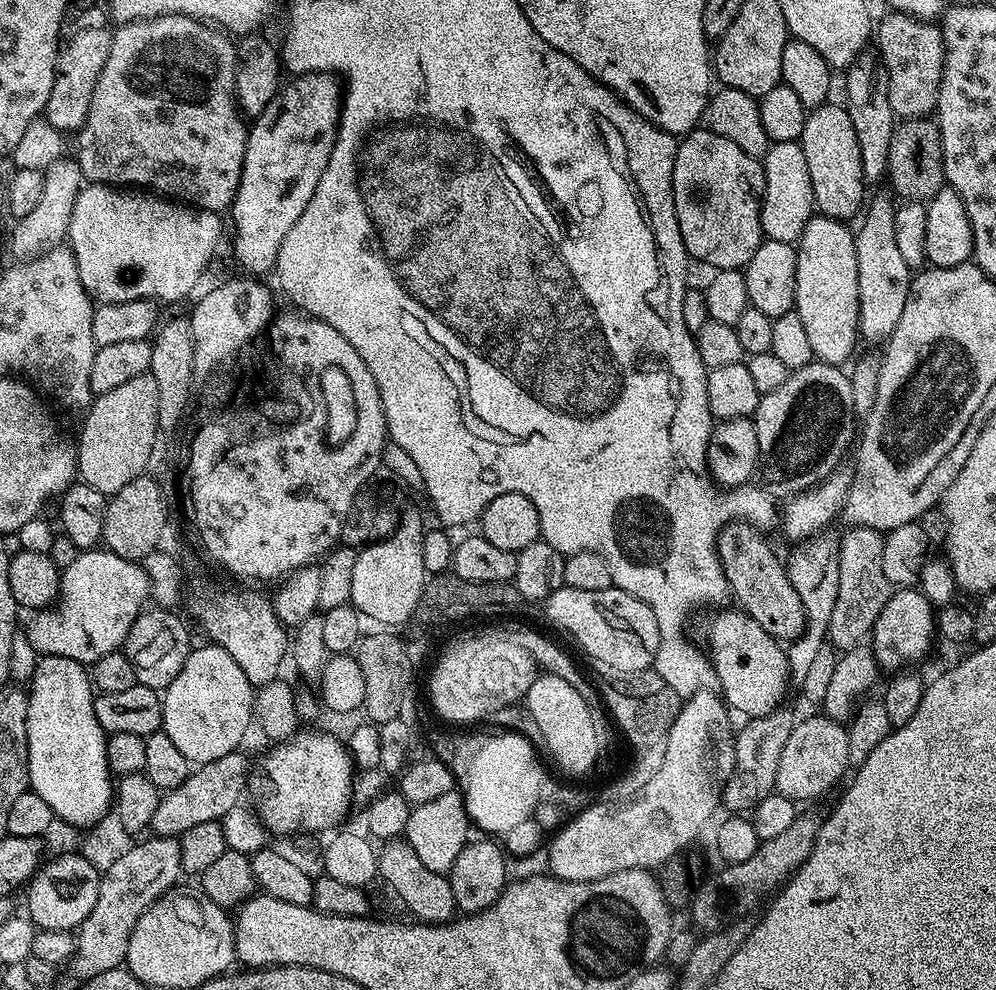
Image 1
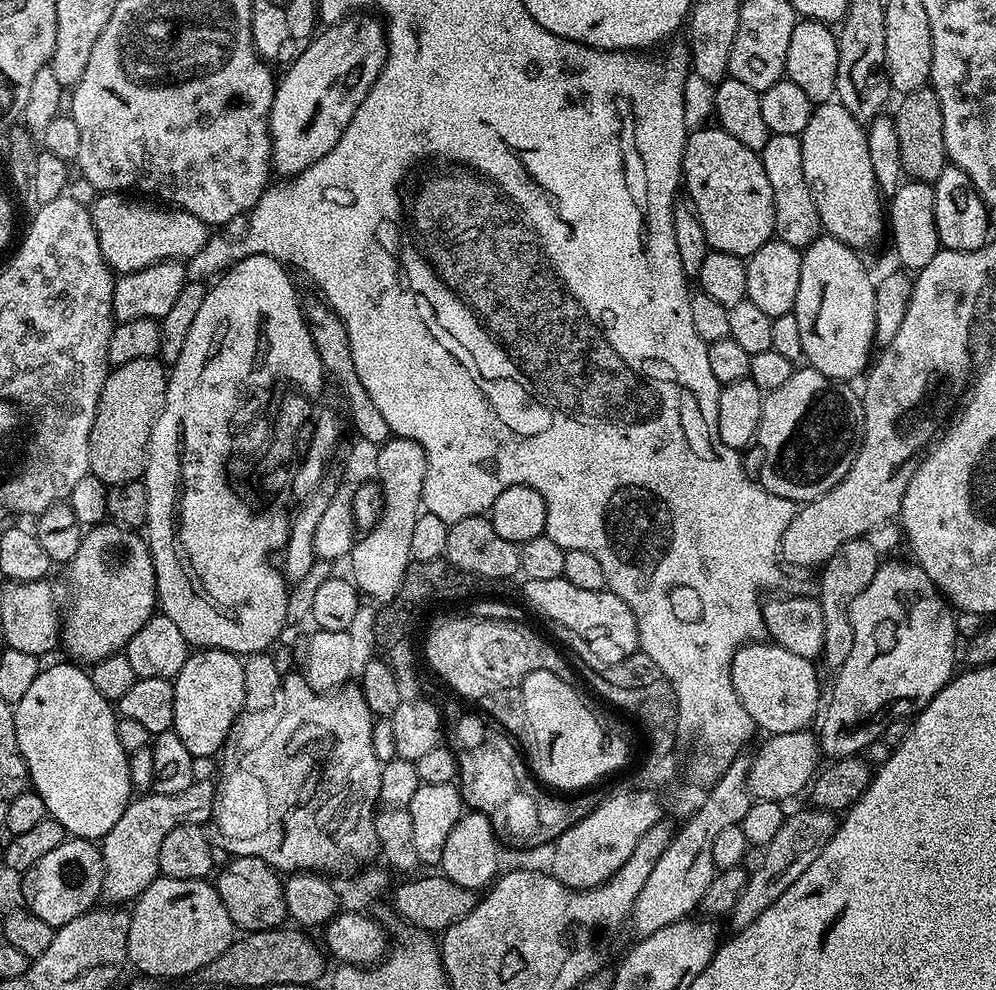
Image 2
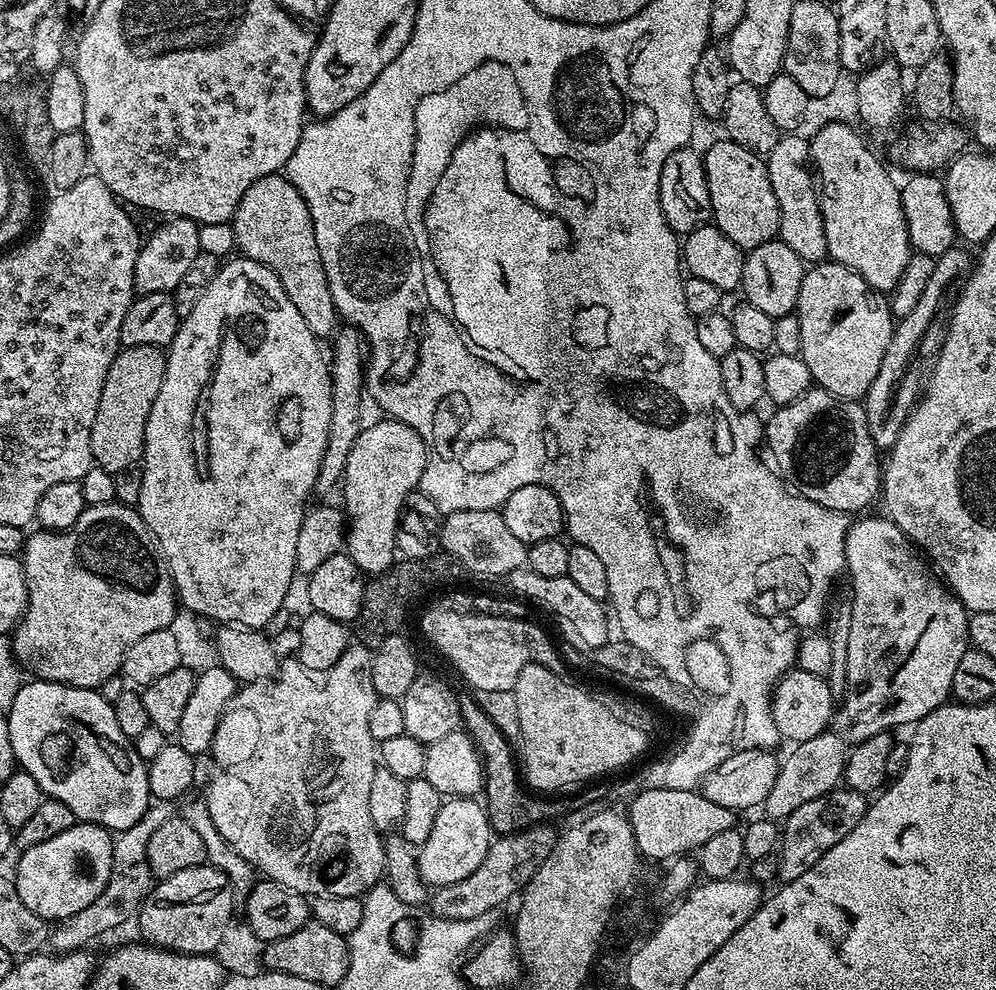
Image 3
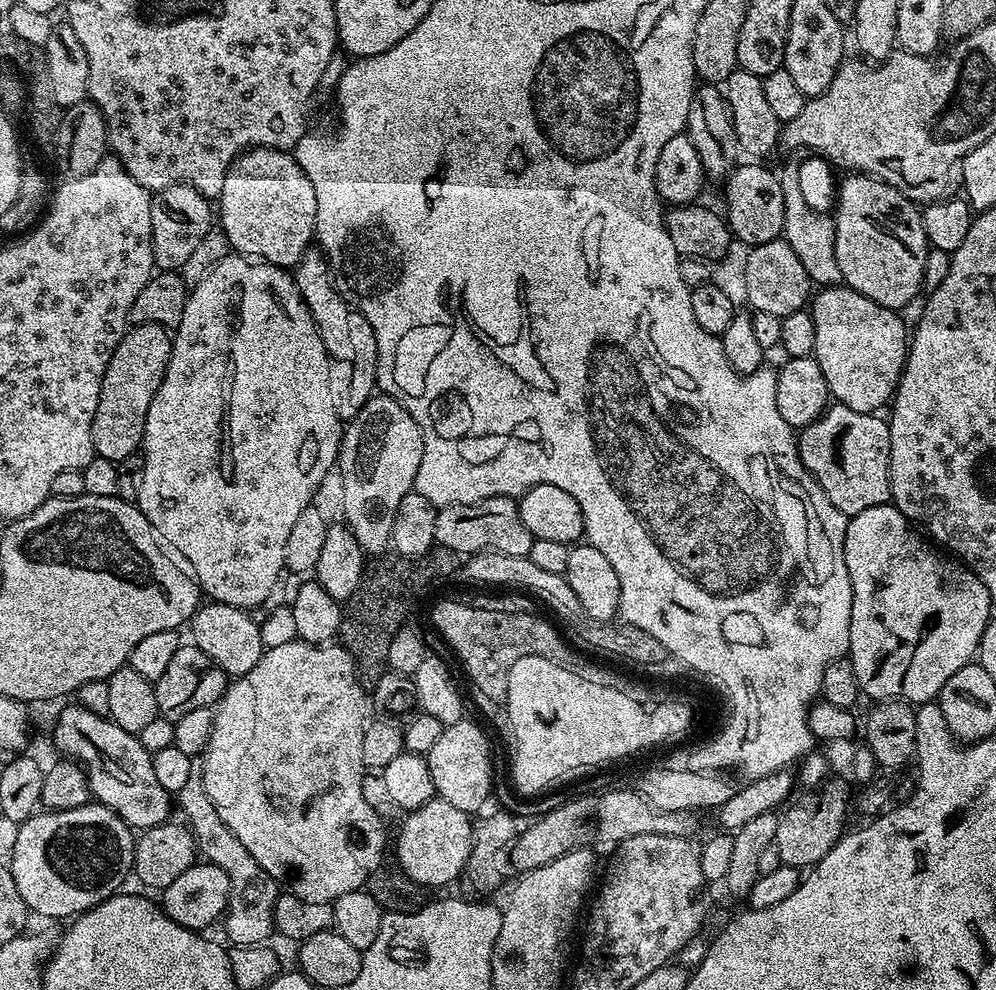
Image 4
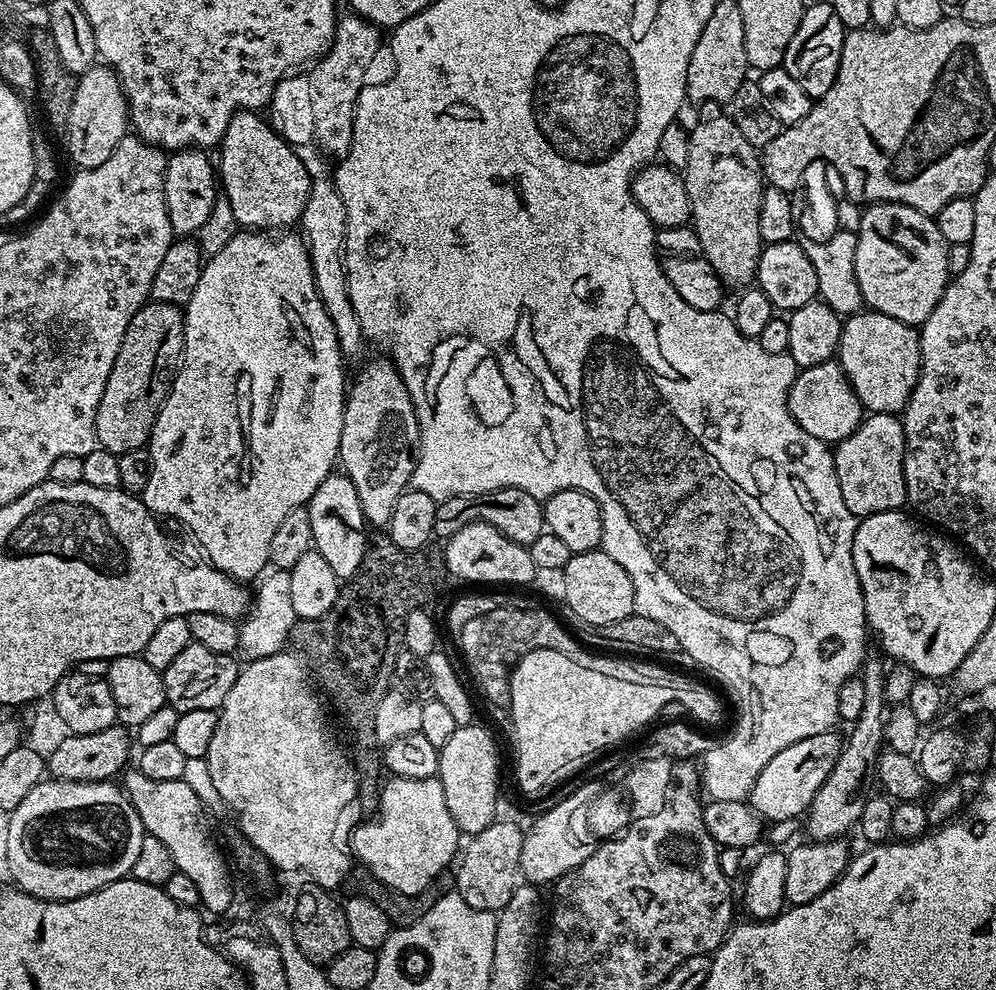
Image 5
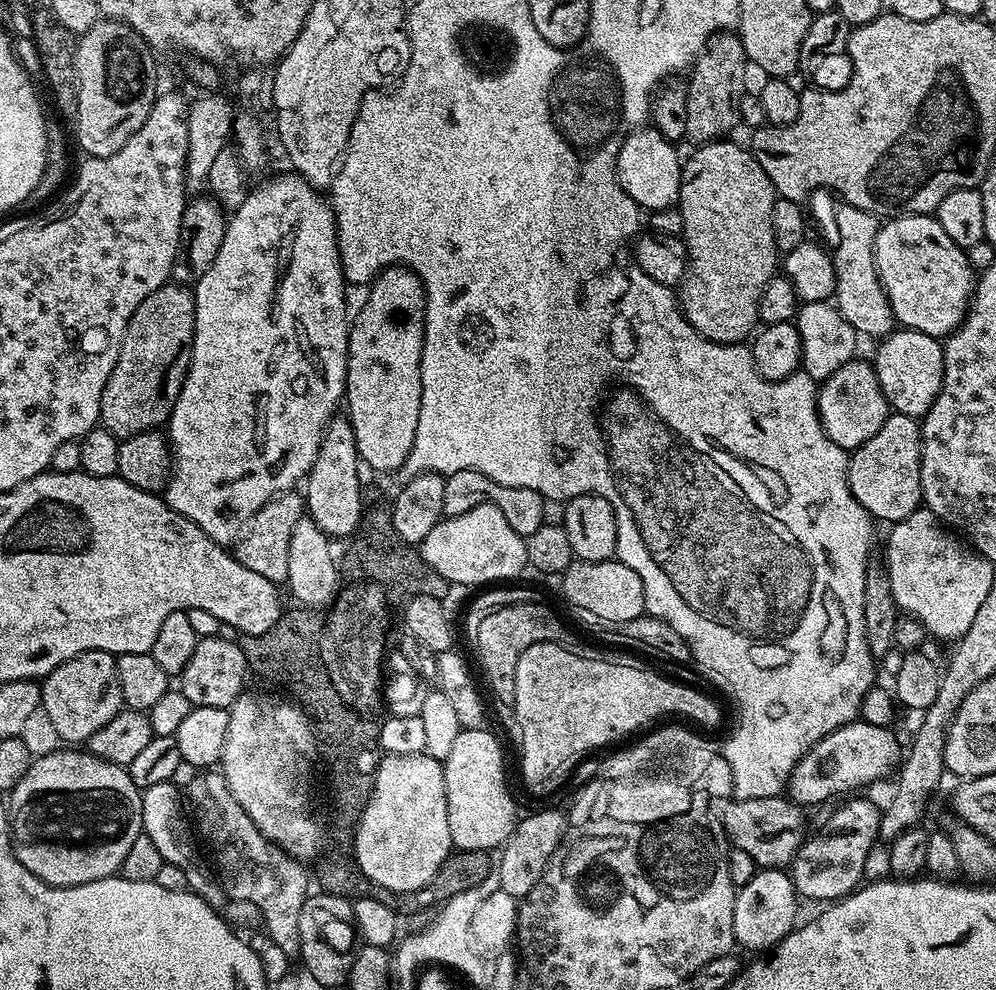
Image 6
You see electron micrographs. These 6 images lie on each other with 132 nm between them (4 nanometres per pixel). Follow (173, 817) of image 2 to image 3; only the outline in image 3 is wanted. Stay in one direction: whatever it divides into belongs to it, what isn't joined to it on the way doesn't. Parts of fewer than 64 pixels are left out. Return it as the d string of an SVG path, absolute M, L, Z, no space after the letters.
M168 802L153 803L137 824L130 826L113 839L114 862L110 882L106 882L106 890L102 890L102 894L98 894L98 898L94 898L94 902L90 902L86 910L78 910L78 914L57 923L51 929L50 948L53 953L78 952L87 949L91 940L96 940L99 936L122 927L131 916L133 919L139 913L144 900L154 887L154 877L146 854L148 839L158 826L162 826L162 822L172 819L174 815L172 808L173 805Z

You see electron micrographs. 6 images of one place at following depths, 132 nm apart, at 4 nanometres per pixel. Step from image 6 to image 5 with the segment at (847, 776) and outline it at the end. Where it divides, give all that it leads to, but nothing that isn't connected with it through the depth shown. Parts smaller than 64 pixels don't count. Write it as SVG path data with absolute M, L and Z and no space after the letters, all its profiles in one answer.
M829 730L822 734L810 734L810 738L802 738L802 742L794 742L794 746L786 746L786 750L778 750L766 766L762 766L762 774L752 787L750 803L752 811L760 815L761 821L788 822L795 816L803 817L812 804L814 794L826 782L830 770L840 757L842 736L839 731Z

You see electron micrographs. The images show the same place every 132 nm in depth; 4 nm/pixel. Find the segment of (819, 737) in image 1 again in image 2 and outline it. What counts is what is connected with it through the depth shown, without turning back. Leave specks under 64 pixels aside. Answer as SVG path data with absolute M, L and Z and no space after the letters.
M812 730L769 735L764 746L751 757L748 765L748 791L757 800L789 802L807 789L822 767L822 753L817 733Z

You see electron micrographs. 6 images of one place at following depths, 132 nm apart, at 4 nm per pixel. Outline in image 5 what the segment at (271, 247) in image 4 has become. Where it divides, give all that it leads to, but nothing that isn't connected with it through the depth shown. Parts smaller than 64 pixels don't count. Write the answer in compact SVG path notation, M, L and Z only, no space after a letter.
M251 109L231 116L218 148L218 178L237 225L248 230L280 230L299 221L312 189L312 177L293 148L265 117L259 116Z

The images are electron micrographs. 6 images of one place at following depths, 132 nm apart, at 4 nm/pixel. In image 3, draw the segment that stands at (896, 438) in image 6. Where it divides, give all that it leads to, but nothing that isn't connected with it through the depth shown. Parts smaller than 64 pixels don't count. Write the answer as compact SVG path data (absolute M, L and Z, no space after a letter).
M813 386L794 402L779 405L775 411L766 420L766 444L772 447L772 456L776 459L775 467L779 475L801 496L835 512L860 514L867 509L864 507L875 496L877 499L881 495L882 456L876 453L876 440L872 437L873 429L868 423L868 415L864 413L863 403L839 400L825 388Z

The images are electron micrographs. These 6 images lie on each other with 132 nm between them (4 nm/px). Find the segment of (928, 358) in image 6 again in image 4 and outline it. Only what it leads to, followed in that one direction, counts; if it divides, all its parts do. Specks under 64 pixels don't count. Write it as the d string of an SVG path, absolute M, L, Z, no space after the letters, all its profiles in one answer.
M824 286L819 289L811 297L810 311L814 318L814 359L818 362L818 366L822 366L822 378L826 378L826 386L828 387L828 395L837 404L844 404L850 410L858 410L859 412L870 412L873 414L881 411L880 407L887 405L892 397L896 394L896 387L900 381L900 375L904 372L904 363L908 361L908 346L910 343L909 325L904 325L904 320L899 311L887 308L886 306L878 306L878 302L874 302L870 298L866 298L860 292L856 292L853 288L847 286Z

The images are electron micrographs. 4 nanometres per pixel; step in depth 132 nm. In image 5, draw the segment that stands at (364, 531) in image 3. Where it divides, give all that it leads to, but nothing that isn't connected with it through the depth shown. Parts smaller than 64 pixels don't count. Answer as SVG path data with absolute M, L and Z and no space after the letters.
M383 358L384 360L372 360L360 373L356 376L356 381L351 381L350 387L346 392L346 399L344 402L344 421L342 422L342 438L340 439L340 455L338 457L339 467L342 469L343 475L350 478L350 482L354 482L354 490L358 490L358 502L362 506L362 514L364 515L365 521L369 525L372 524L376 530L387 529L390 518L394 514L394 502L398 502L398 498L403 492L409 491L412 475L416 469L416 461L418 459L418 453L420 451L420 424L416 420L416 411L412 405L412 399L410 394L406 390L406 386L402 382L400 377L400 371L396 369L395 364L392 363L391 359Z

